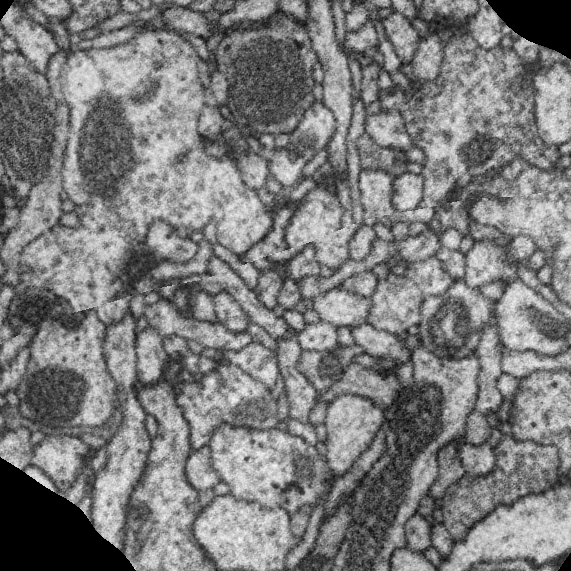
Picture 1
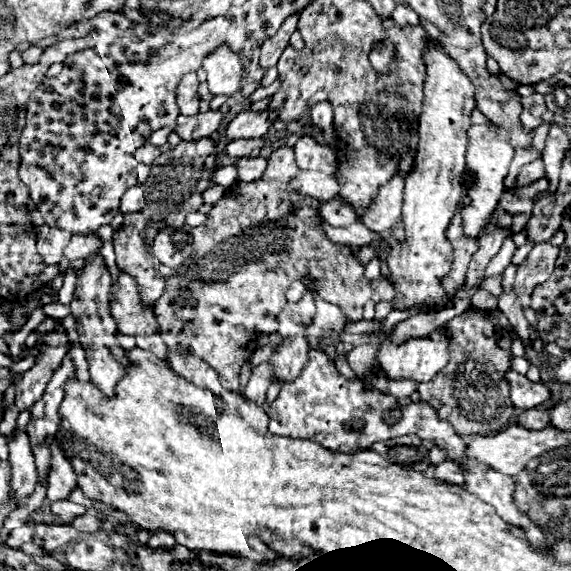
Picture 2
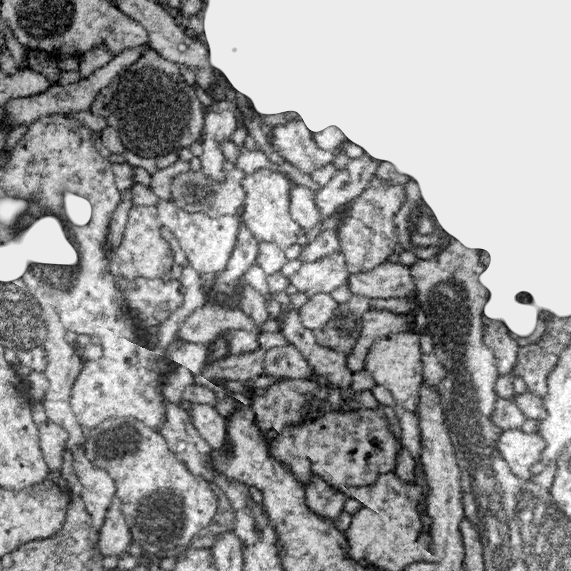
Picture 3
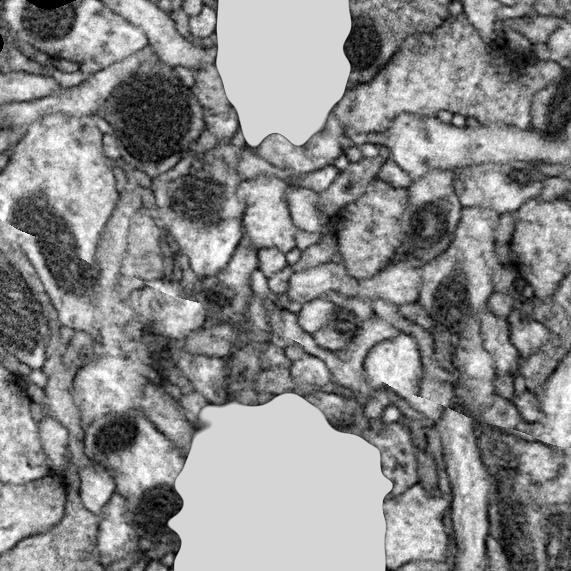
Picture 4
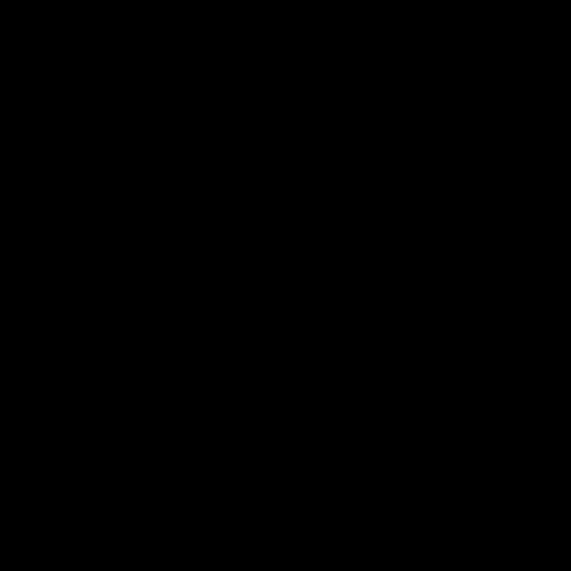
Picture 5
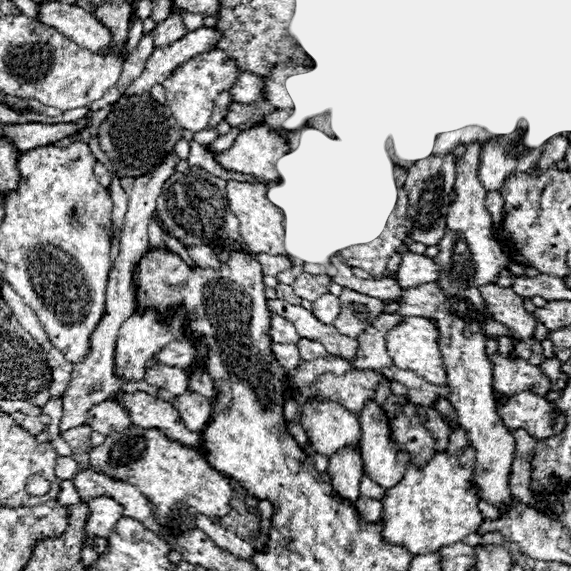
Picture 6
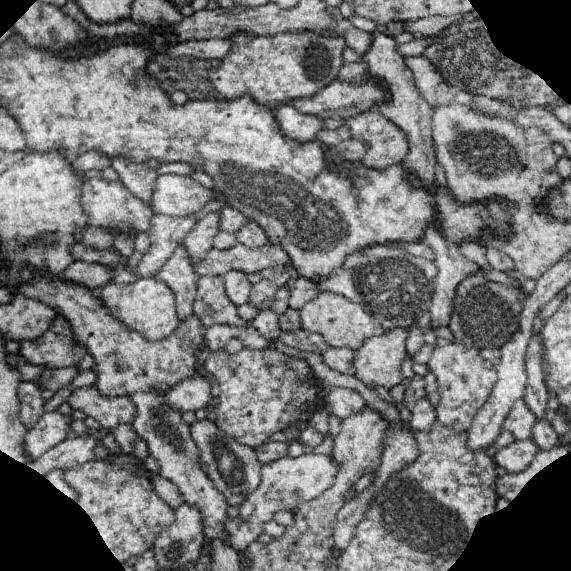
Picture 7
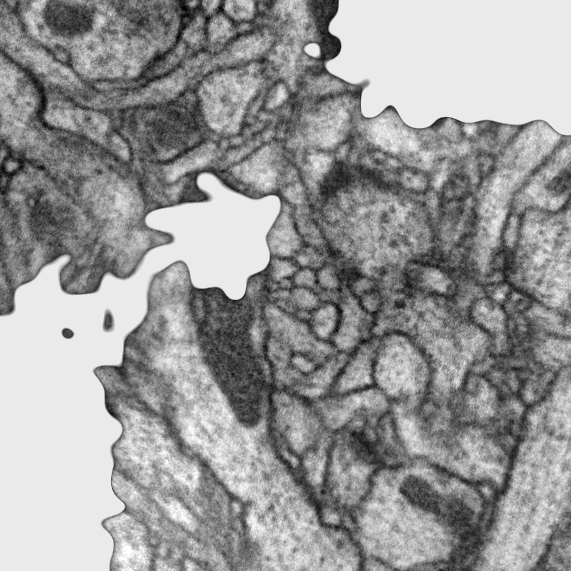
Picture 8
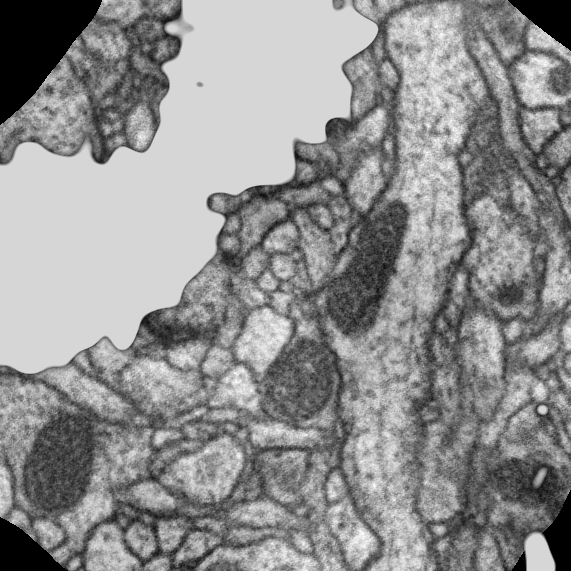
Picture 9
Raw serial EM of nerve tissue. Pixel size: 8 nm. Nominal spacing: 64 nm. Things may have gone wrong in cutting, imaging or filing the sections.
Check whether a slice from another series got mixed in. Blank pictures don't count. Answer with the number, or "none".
2

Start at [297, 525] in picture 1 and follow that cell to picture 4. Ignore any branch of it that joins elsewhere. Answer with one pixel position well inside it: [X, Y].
[427, 468]

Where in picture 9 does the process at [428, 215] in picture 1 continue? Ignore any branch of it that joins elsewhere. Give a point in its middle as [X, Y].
[235, 388]

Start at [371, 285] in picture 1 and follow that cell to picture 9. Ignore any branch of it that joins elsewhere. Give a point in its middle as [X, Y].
[253, 263]

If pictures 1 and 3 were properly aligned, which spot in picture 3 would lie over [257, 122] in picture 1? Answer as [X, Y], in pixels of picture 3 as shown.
[165, 149]

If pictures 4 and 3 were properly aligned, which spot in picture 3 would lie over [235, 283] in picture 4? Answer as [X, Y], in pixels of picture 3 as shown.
[234, 280]

